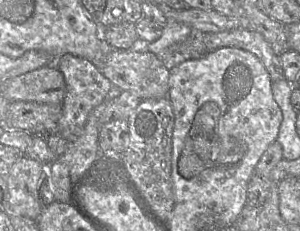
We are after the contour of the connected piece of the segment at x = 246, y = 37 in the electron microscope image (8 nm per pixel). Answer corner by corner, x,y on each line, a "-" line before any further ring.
235,29
220,33
202,33
207,53
222,47
232,47
254,54
268,71
272,82
283,79
280,58
266,39
254,29

